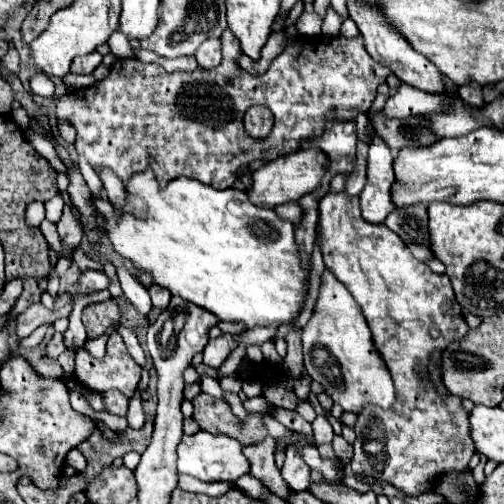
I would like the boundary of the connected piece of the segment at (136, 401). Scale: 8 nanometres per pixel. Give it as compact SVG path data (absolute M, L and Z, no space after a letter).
M136 392L136 396L130 400L130 408L128 408L128 424L130 428L134 430L140 430L144 426L144 412L142 412L142 398L140 398L140 392Z

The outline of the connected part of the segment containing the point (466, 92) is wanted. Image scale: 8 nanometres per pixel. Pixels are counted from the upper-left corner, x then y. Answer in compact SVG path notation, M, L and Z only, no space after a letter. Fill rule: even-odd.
M478 84L460 86L460 88L458 88L458 96L460 96L466 104L470 104L470 106L474 106L474 108L482 108L482 106L484 106L482 86L478 86Z

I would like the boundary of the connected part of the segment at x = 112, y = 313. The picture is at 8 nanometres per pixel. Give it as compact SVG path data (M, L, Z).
M116 300L108 302L96 302L88 304L88 308L82 310L82 322L88 334L88 340L94 340L114 324L120 324L120 306Z

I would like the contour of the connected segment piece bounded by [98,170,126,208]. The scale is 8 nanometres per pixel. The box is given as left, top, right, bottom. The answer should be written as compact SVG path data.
M104 170L98 174L102 178L102 184L104 184L104 190L108 194L108 200L112 206L116 208L122 208L126 204L126 190L124 190L124 184L118 180L118 176L114 176L114 172L110 170Z

